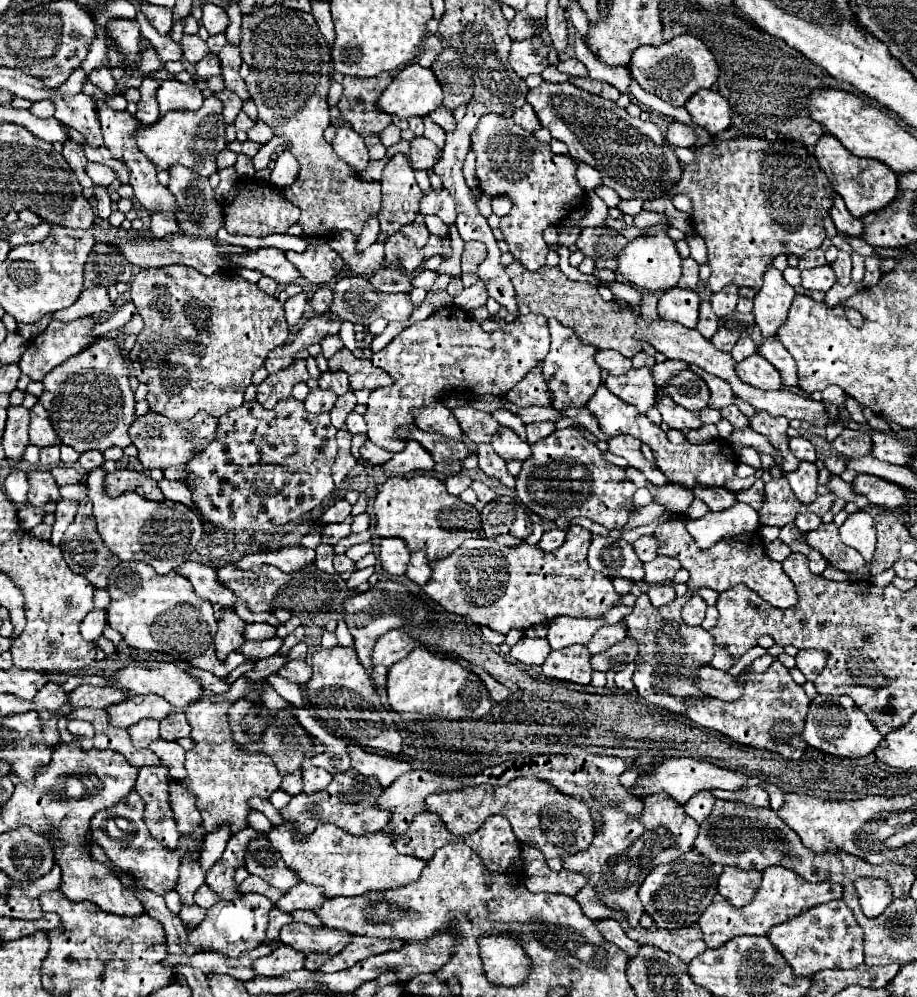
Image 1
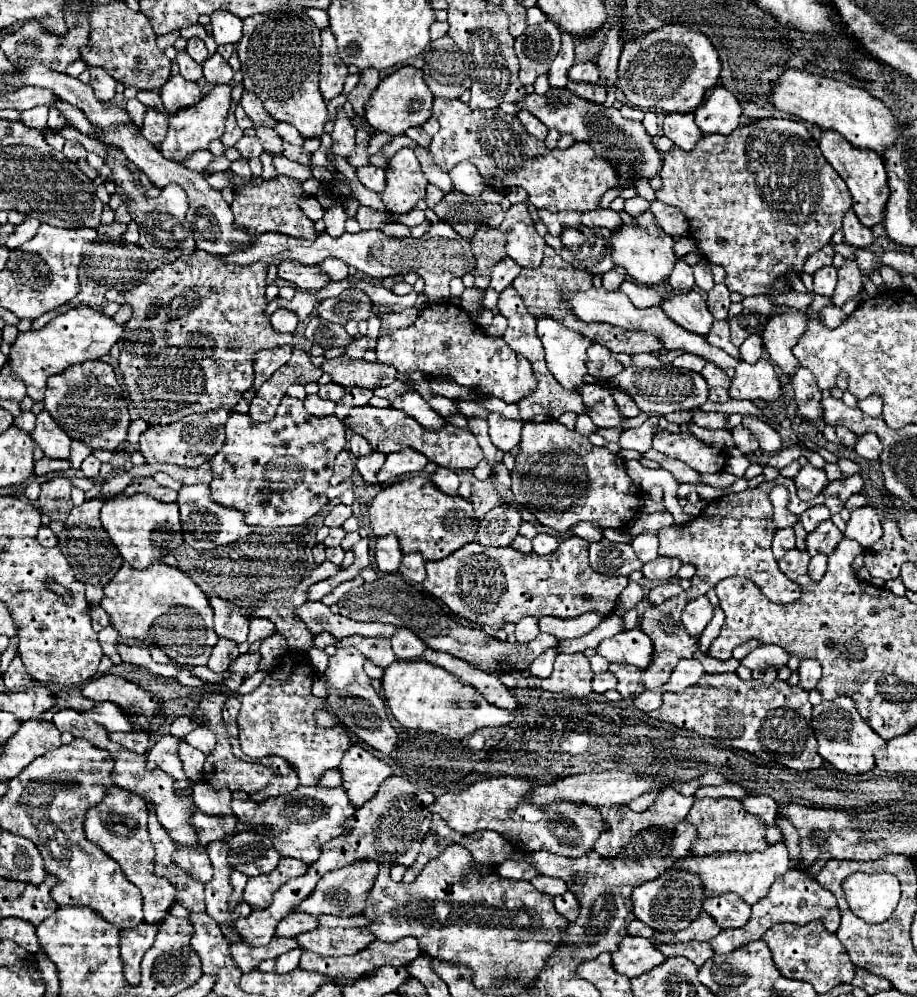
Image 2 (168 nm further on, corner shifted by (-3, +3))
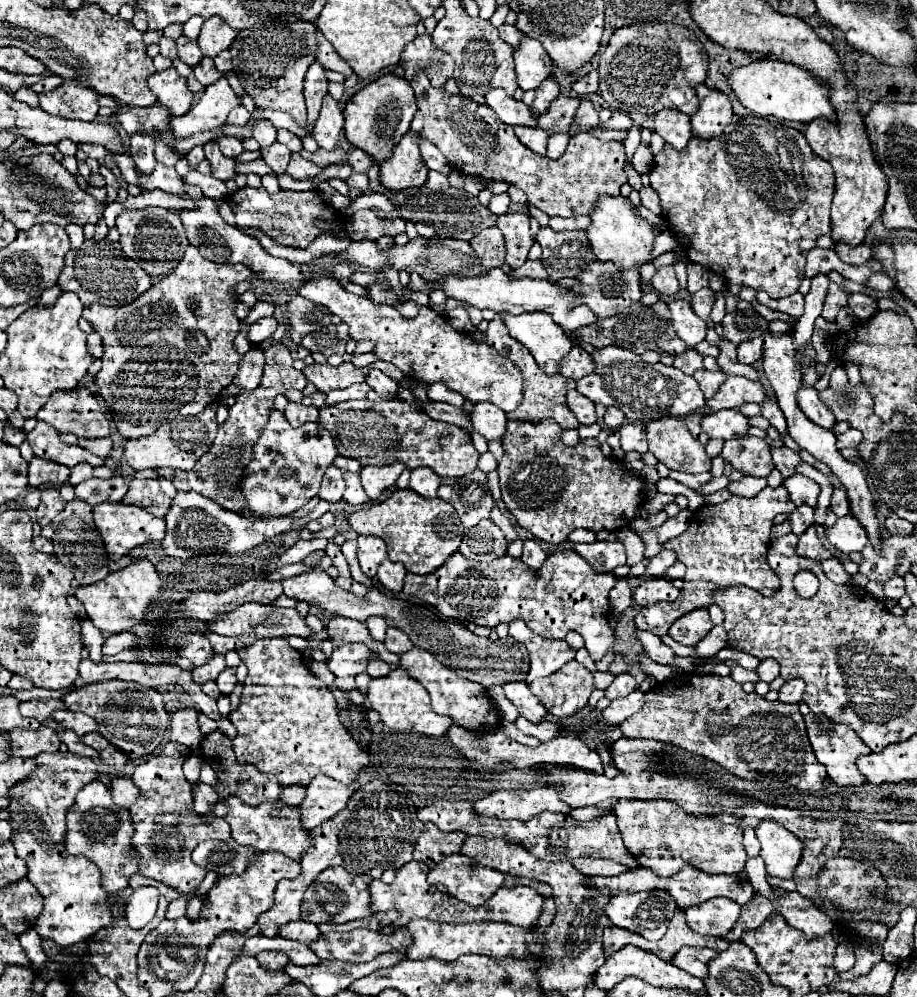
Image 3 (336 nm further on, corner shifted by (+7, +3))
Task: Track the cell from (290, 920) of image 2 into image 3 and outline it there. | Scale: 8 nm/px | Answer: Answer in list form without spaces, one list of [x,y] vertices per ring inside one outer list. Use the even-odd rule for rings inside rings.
[[[293,921],[293,923],[287,923],[283,929],[281,929],[281,937],[285,939],[293,939],[293,941],[299,941],[299,943],[313,943],[319,939],[319,927],[313,925],[313,923],[307,923],[307,921]]]

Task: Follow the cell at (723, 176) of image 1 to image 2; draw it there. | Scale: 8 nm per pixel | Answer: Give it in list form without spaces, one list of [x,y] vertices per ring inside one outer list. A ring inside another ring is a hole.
[[[761,119],[757,123],[747,123],[743,127],[737,127],[731,135],[703,135],[691,151],[683,151],[679,147],[673,147],[669,153],[663,155],[663,159],[665,159],[663,161],[663,171],[659,173],[661,179],[663,179],[663,189],[657,191],[657,199],[661,203],[673,205],[673,207],[683,211],[683,215],[689,221],[689,237],[693,237],[699,243],[701,253],[711,263],[717,263],[717,265],[721,265],[725,269],[723,283],[731,291],[741,293],[743,297],[759,295],[759,293],[767,291],[767,287],[773,283],[773,279],[779,277],[779,275],[787,275],[789,269],[793,269],[795,273],[801,273],[803,263],[809,259],[809,255],[819,251],[827,243],[831,243],[833,233],[841,229],[843,215],[851,207],[851,195],[847,191],[847,185],[839,177],[839,173],[827,163],[827,159],[821,155],[819,145],[815,143],[815,139],[809,135],[805,123],[801,123],[801,121],[793,121],[793,119]]]

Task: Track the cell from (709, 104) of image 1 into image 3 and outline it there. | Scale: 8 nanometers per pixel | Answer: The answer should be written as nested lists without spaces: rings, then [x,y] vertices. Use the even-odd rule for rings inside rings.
[[[697,87],[695,89],[699,97],[699,109],[691,115],[691,125],[697,137],[713,139],[723,133],[723,129],[733,123],[733,109],[721,91],[713,91],[709,87]]]

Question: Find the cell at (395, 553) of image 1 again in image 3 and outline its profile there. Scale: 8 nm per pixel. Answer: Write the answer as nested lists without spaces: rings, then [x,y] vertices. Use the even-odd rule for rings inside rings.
[[[359,537],[357,539],[357,559],[361,565],[361,571],[367,577],[377,575],[379,563],[387,557],[387,547],[377,537]]]

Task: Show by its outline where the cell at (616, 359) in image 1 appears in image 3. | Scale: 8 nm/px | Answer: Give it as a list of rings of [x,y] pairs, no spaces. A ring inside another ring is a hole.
[[[573,347],[569,351],[569,355],[559,363],[559,373],[567,379],[581,379],[585,375],[589,375],[589,371],[593,371],[593,361],[591,355],[587,351],[583,351],[581,347]]]

